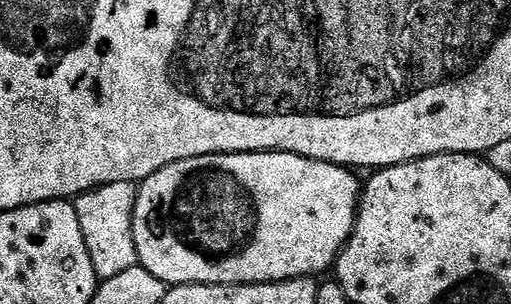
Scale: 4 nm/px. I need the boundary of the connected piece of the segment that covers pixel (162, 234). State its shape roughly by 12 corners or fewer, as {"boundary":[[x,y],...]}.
{"boundary":[[282,152],[138,183],[138,265],[168,287],[330,271],[361,182]]}

